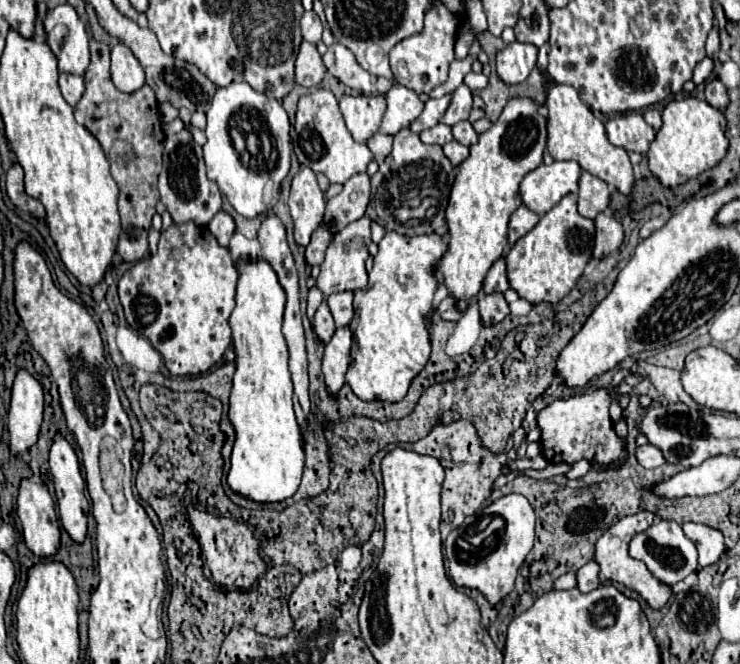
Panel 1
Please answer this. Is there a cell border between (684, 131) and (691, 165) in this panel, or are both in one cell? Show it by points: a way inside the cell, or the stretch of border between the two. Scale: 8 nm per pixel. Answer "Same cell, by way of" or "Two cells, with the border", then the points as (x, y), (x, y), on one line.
Same cell, by way of (683, 148)

